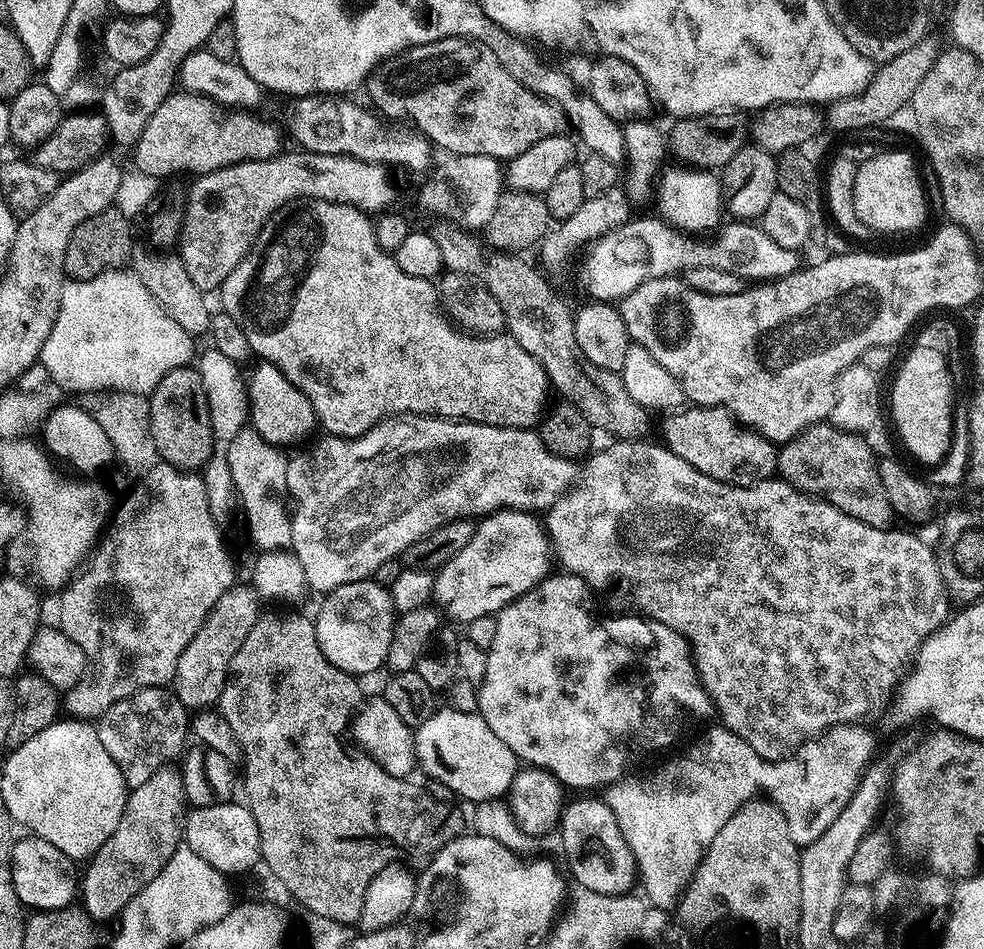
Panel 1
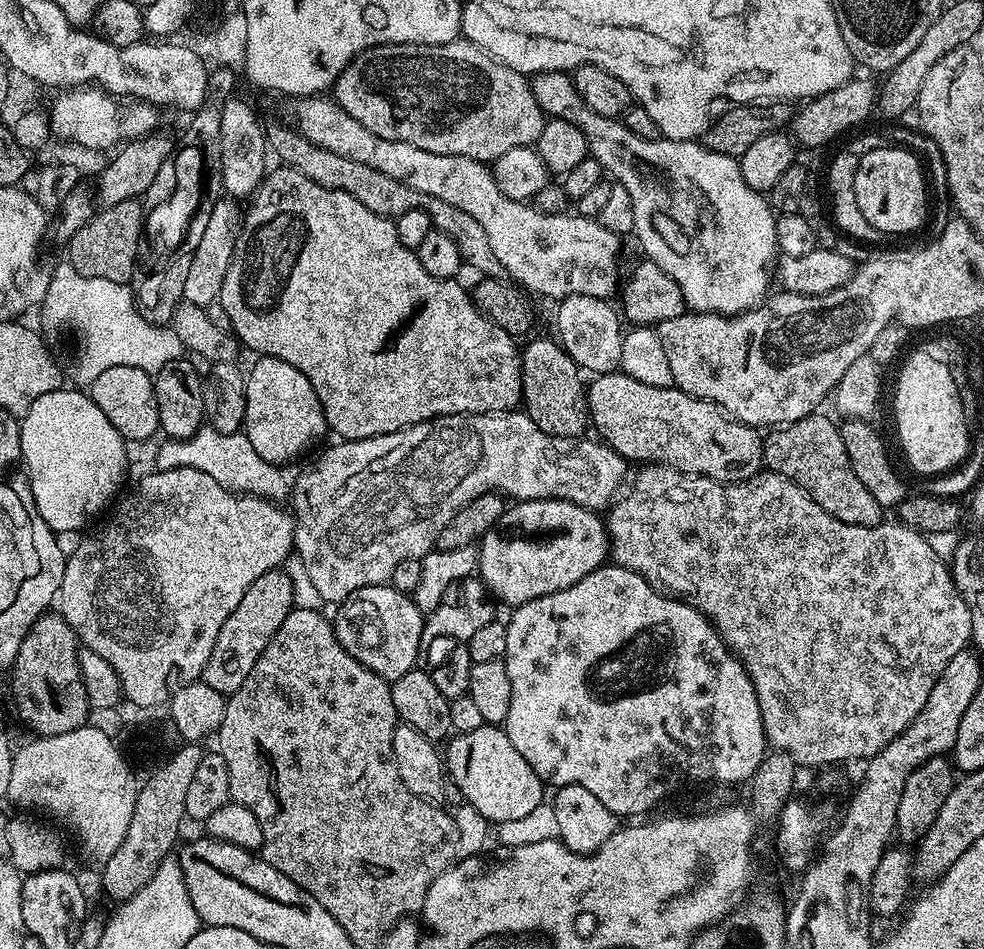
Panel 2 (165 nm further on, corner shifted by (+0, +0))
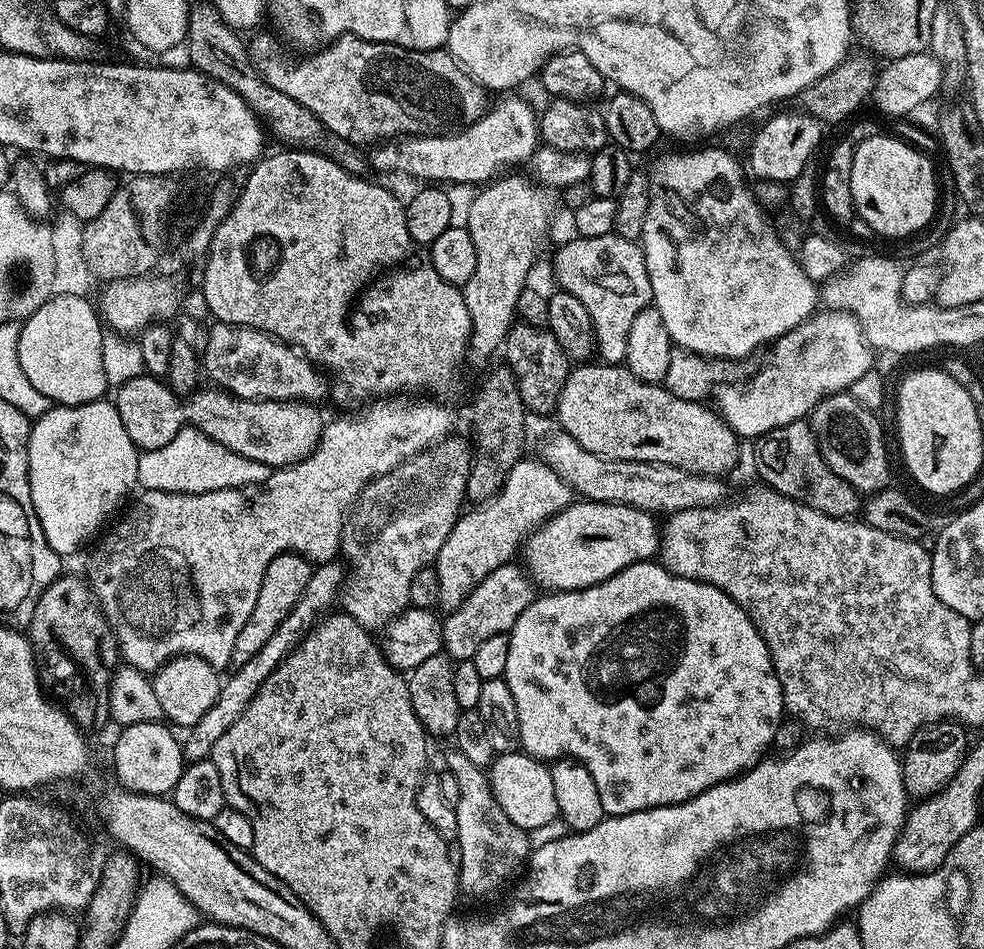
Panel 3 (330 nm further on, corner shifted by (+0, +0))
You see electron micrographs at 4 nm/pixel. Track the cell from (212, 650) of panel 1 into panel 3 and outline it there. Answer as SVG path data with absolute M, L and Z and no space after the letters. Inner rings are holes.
M284 552L270 562L263 574L262 588L259 590L254 611L247 619L246 625L242 626L242 631L234 644L234 653L231 654L233 669L241 668L254 654L258 654L258 651L266 646L274 631L289 616L290 610L297 605L298 598L302 596L313 571L311 563L299 553Z

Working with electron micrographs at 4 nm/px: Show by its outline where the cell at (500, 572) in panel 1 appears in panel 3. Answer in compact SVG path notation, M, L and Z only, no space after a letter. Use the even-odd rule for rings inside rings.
M584 500L583 502L573 502L567 508L563 508L561 512L557 512L555 516L551 516L549 520L545 520L535 532L527 537L526 543L522 548L523 563L526 565L526 571L537 585L540 584L549 593L553 592L579 592L582 588L589 588L595 584L601 584L604 580L609 580L614 574L618 574L623 568L627 568L630 564L643 564L651 561L657 555L660 546L660 532L658 524L655 524L653 513L643 512L637 508L631 508L628 504L600 504L597 500Z

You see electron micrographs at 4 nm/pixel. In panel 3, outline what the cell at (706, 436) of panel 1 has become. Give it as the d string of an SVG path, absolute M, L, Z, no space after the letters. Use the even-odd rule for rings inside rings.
M584 362L579 366L573 367L568 374L566 386L562 388L560 401L556 407L555 419L560 419L559 427L563 431L570 434L570 438L574 438L574 442L578 442L586 450L590 450L590 454L598 454L603 460L637 460L638 462L646 462L647 464L669 464L670 466L678 466L687 472L693 472L699 476L715 476L717 478L727 477L727 472L735 466L740 460L740 444L741 441L736 435L736 431L725 422L724 417L719 411L707 408L707 403L699 400L683 400L678 398L673 392L660 384L647 384L642 382L634 374L630 374L630 370L626 366L620 364L606 364L603 362Z

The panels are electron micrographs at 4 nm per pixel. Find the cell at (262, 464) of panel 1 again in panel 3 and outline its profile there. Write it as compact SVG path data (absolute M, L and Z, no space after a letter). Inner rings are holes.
M187 426L174 434L166 446L140 452L136 483L150 492L202 494L227 488L251 488L266 482L272 474L273 469L262 462L251 461L226 445L211 440L199 429Z

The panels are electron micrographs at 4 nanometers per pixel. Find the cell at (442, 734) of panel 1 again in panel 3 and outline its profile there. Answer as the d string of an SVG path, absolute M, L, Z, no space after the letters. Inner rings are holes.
M523 750L501 752L493 759L490 765L490 785L498 806L502 806L502 810L506 810L510 822L514 822L519 828L531 830L538 826L546 826L546 822L554 822L560 815L558 801L554 798L554 778L551 767L547 763L537 760L535 756L529 756Z

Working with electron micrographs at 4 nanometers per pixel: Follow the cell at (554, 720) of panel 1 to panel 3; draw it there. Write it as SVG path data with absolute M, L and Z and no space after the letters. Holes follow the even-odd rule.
M659 562L630 564L609 580L579 592L553 592L544 594L541 600L540 597L533 599L532 604L522 610L507 638L510 655L506 658L502 679L510 686L510 694L514 694L514 706L518 706L520 748L541 762L571 758L586 766L590 778L594 778L594 786L598 786L598 798L602 798L608 816L625 816L631 812L684 804L714 786L736 779L765 759L767 752L764 751L773 747L774 730L778 730L780 721L786 716L784 691L772 665L770 650L746 610L722 590L697 580L673 576Z

